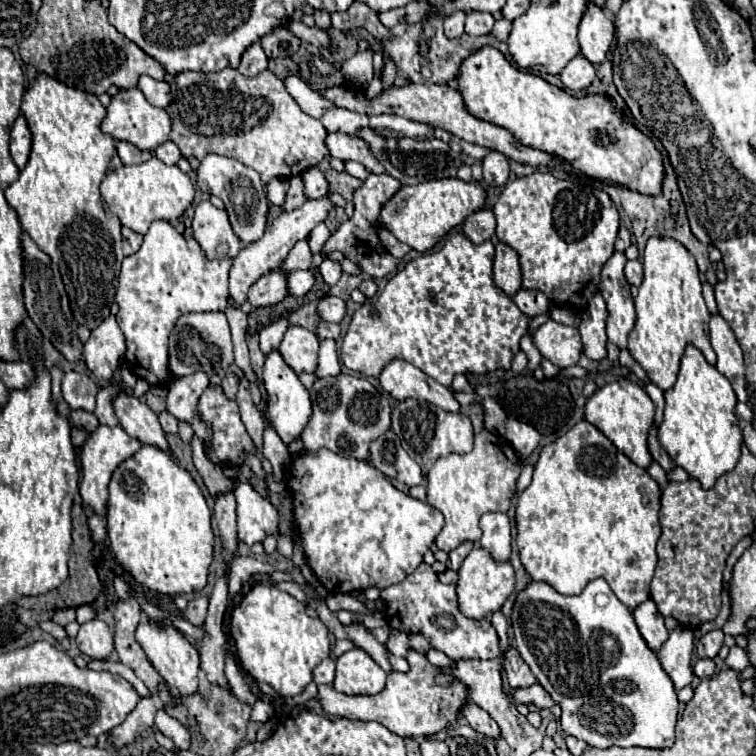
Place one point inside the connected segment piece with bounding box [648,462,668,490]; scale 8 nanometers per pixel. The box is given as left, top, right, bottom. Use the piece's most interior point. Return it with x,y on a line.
655,470

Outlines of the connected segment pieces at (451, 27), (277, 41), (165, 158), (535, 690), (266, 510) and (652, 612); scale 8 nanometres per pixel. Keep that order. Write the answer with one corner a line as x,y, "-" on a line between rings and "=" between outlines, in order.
456,12
456,14
448,16
448,18
444,20
444,34
446,34
448,38
458,38
458,36
462,36
462,34
464,34
464,18
466,18
466,14
462,14
462,12
=
278,28
260,40
268,58
286,58
298,52
300,40
286,28
=
164,142
164,144
160,144
156,150
154,150
154,156
156,158
160,158
164,164
176,164
180,158
182,158
182,154
180,154
180,150
178,150
178,146
174,144
174,142
=
536,682
532,684
530,688
516,688
514,692
508,694
510,700
514,704
530,704
534,708
552,708
554,706
554,700
550,698
550,694
=
238,482
234,488
236,496
236,516
238,516
238,538
252,546
258,540
264,540
266,534
278,532
278,510
262,498
250,482
=
648,598
646,602
638,604
632,610
632,616
634,616
634,620
638,624
638,630
644,636
646,644
652,650
658,650
658,646
662,646
662,642
666,642
668,630
664,626
664,616
658,612
656,604

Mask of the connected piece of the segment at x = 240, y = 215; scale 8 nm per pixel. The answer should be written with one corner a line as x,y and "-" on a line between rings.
206,154
200,160
200,166
196,170
196,184
202,192
218,196
226,204
226,212
230,216
230,224
236,232
236,236
244,242
250,244
258,238
262,238
268,222
266,222
266,210
268,210
268,200
266,192
262,186
262,180
256,170
250,170
242,162
218,154

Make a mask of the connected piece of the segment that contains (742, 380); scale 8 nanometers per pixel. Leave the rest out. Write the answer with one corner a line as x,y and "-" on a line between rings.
712,316
710,320
710,342
718,356
718,362
716,362
718,372
722,372
730,380
738,400
748,404
752,390
748,388
748,382
746,382
742,350
734,338
734,332
730,330
728,322
722,316

